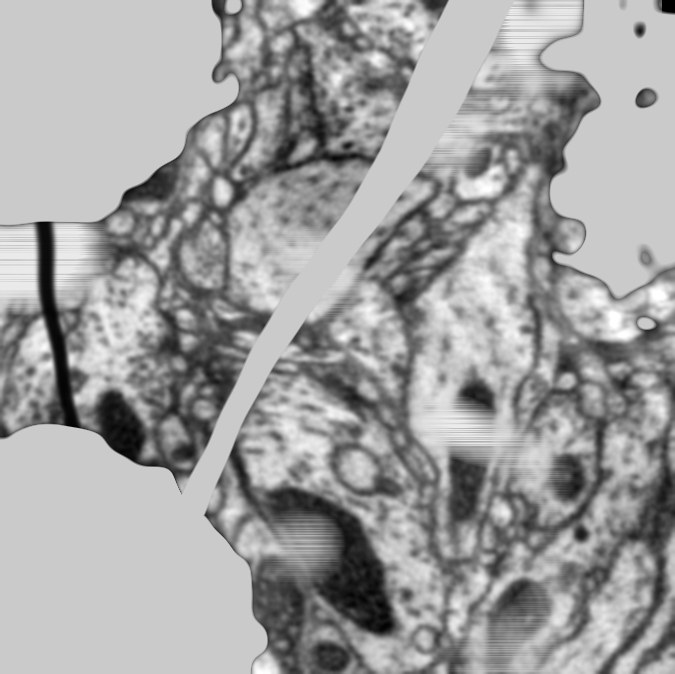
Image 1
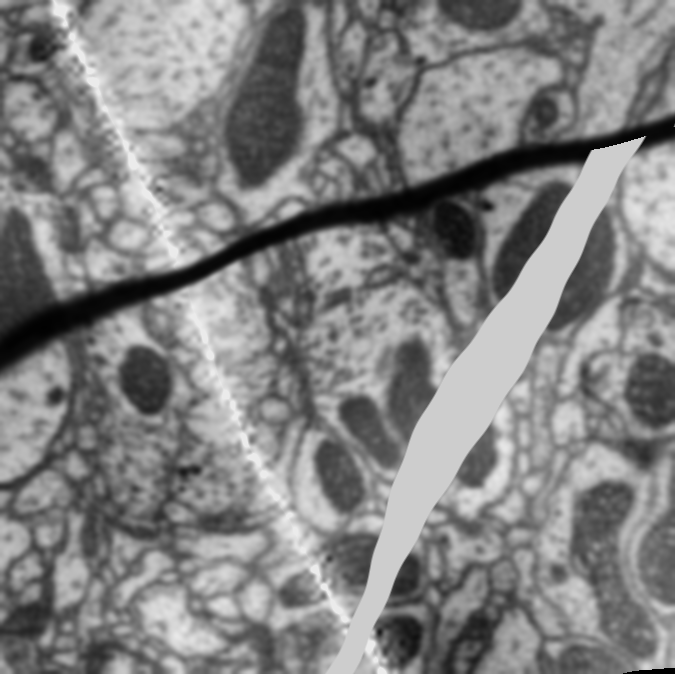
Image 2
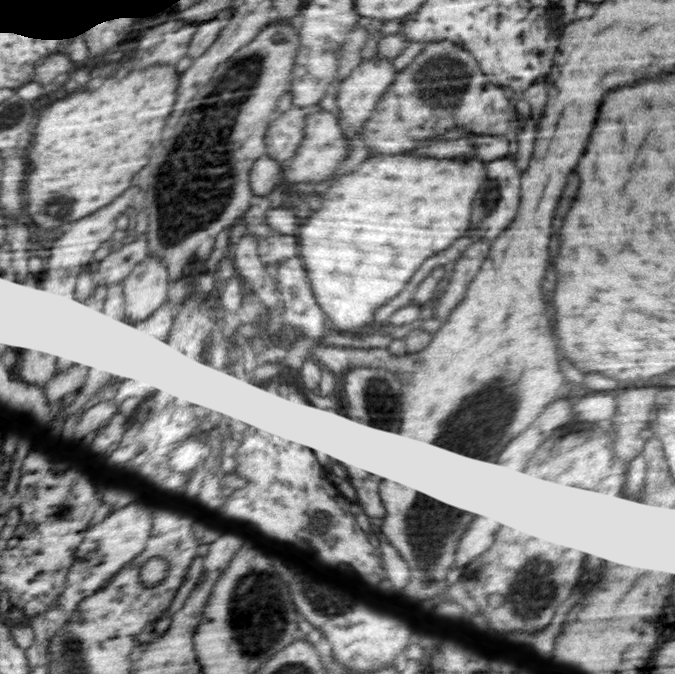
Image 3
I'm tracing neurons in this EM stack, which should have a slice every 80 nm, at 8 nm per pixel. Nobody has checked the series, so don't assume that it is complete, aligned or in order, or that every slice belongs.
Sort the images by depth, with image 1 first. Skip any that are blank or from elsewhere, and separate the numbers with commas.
1, 3, 2

